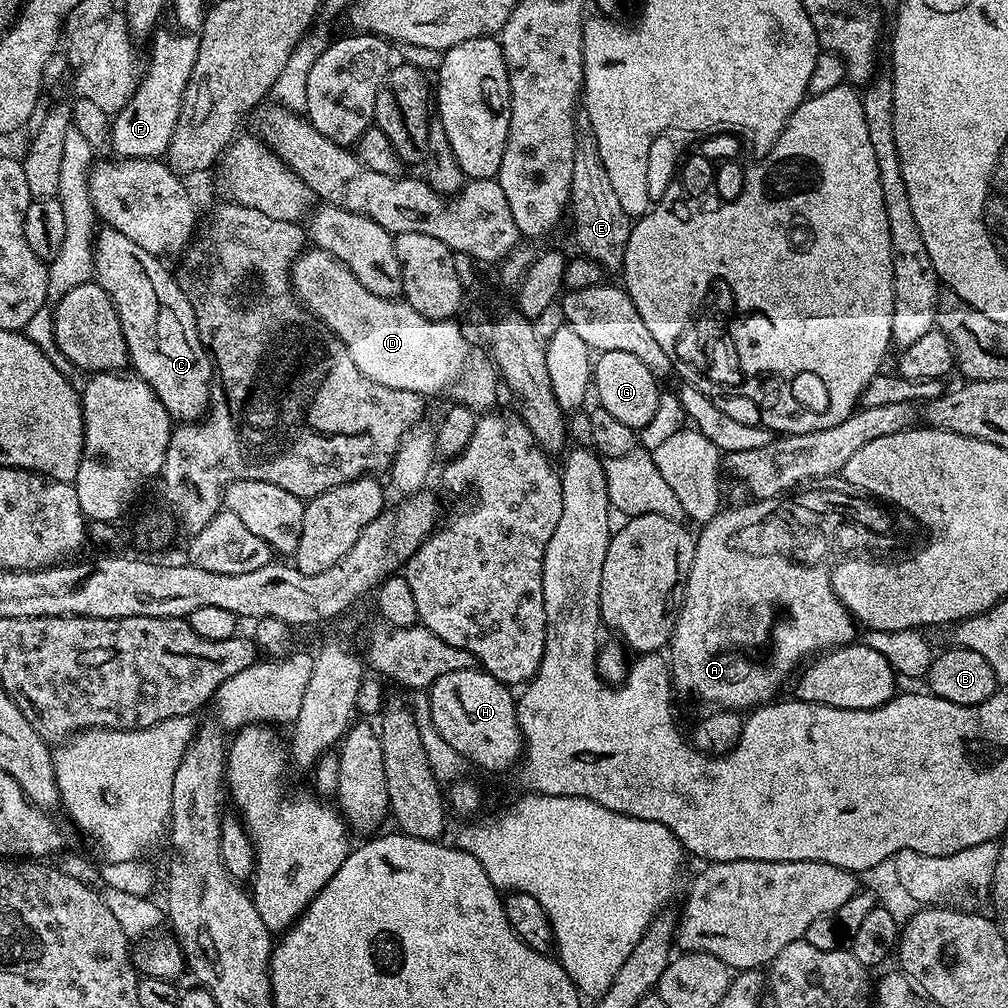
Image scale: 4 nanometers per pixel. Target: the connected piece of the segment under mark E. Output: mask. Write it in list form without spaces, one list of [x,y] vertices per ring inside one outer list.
[[[583,114],[576,117],[576,145],[574,146],[574,178],[572,179],[572,195],[570,197],[570,220],[576,227],[576,244],[583,255],[598,262],[605,273],[619,273],[624,267],[624,251],[626,242],[632,233],[633,221],[622,210],[614,189],[610,187],[610,177],[606,174],[606,166],[602,166],[602,158],[598,154],[598,142],[594,138],[594,130],[590,126],[590,118]]]

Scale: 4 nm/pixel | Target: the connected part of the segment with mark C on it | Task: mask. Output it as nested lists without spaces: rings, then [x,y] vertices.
[[[107,226],[94,236],[94,280],[106,290],[126,338],[128,359],[135,375],[158,394],[162,406],[176,422],[195,422],[208,411],[214,369],[196,329],[194,310],[182,294],[180,283],[159,256],[130,242],[126,234]]]

